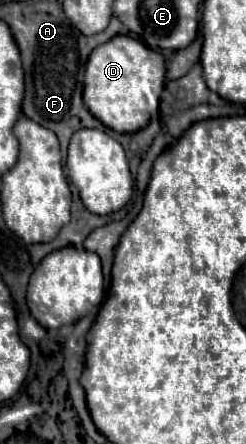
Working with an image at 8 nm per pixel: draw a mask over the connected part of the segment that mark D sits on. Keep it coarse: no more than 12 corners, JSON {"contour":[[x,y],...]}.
{"contour":[[128,35],[90,53],[84,105],[108,129],[154,117],[166,61]]}

